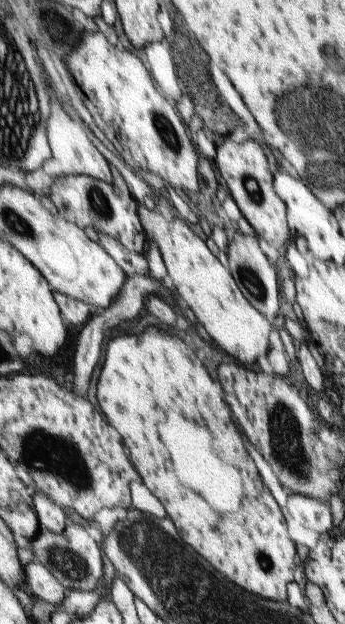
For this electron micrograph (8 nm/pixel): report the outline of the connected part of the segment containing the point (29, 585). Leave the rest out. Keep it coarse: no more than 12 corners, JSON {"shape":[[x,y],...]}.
{"shape":[[35,560],[24,568],[26,590],[57,606],[63,585]]}

